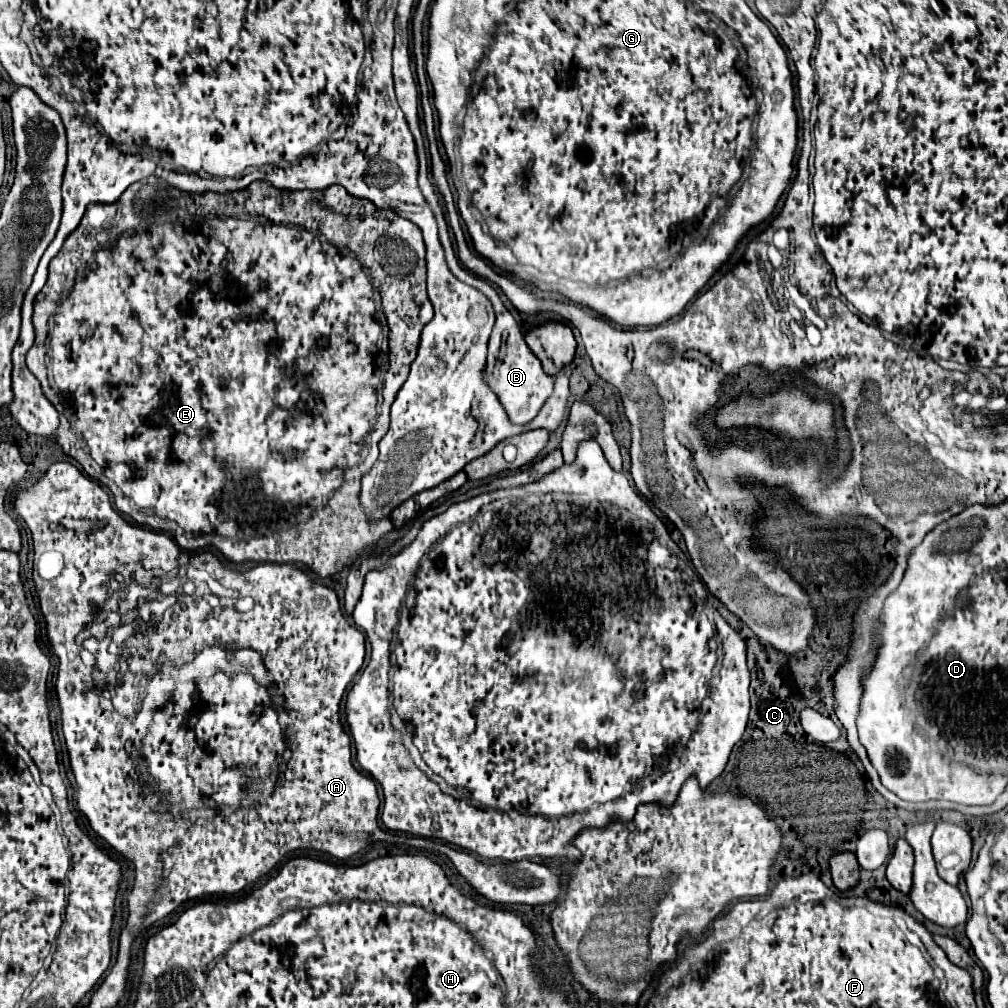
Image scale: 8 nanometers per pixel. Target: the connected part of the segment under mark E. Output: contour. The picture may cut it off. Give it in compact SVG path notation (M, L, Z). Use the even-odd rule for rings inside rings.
M140 181L130 185L120 201L108 205L96 203L96 219L88 219L88 211L84 213L80 227L68 235L60 253L52 259L44 291L38 293L34 303L36 341L26 355L26 363L42 383L44 395L60 413L60 427L56 431L58 443L66 455L82 465L88 477L114 493L118 511L138 525L166 531L186 551L216 547L232 563L302 563L318 577L340 573L392 531L390 519L366 523L367 517L358 501L358 481L378 457L378 441L388 431L390 405L408 377L410 363L418 351L422 327L434 315L432 303L426 295L426 247L422 231L394 211L378 209L372 201L364 199L364 211L352 211L352 215L364 219L364 267L360 267L360 261L352 251L340 251L340 247L332 247L332 243L324 243L324 239L316 239L316 235L308 231L308 227L320 227L320 207L316 207L320 191L280 191L270 183L254 181L240 191L226 195L216 193L214 219L184 215L184 219L150 219L148 223L140 223L136 199L140 199ZM374 291L382 297L382 313L390 329L384 375L378 375L382 325L376 317ZM52 313L54 329L50 335L48 319Z

